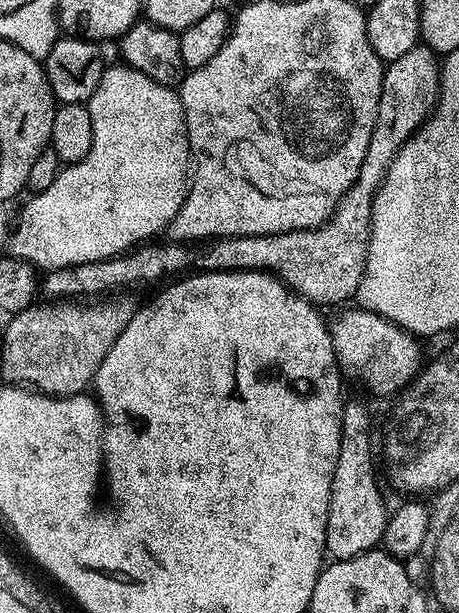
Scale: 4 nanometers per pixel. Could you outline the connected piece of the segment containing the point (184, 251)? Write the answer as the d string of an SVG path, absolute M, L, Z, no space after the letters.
M420 43L414 45L409 51L405 51L405 55L401 55L401 59L390 62L383 70L383 86L381 87L381 99L379 100L379 106L377 107L377 123L373 127L373 135L369 135L369 147L365 150L365 163L361 163L361 171L357 171L357 179L347 191L345 191L342 199L335 207L335 212L331 214L330 218L323 222L322 225L316 227L316 229L302 229L301 231L293 231L292 233L274 233L274 235L265 235L264 237L220 237L212 240L204 253L198 253L198 248L188 247L183 243L162 243L163 245L155 245L156 243L143 243L138 247L118 256L110 258L106 261L90 261L89 263L81 263L80 265L70 265L64 269L52 269L46 274L45 280L42 282L42 292L47 292L55 299L69 299L75 294L79 293L99 293L95 295L101 295L105 289L111 289L117 285L133 285L137 281L151 281L154 277L161 277L165 273L179 273L184 271L203 271L209 273L269 273L273 277L279 278L288 290L292 293L298 293L300 297L303 297L306 301L310 301L312 305L316 307L324 307L323 305L335 305L334 307L342 306L344 303L356 296L359 291L359 284L363 278L363 268L365 267L365 259L367 258L367 241L371 237L371 203L375 198L375 192L379 189L380 182L383 181L383 175L387 172L387 168L391 166L392 159L400 147L419 129L419 126L423 124L431 115L431 110L434 109L436 101L439 99L439 70L441 68L440 58L437 56L434 49L428 49L426 45Z

